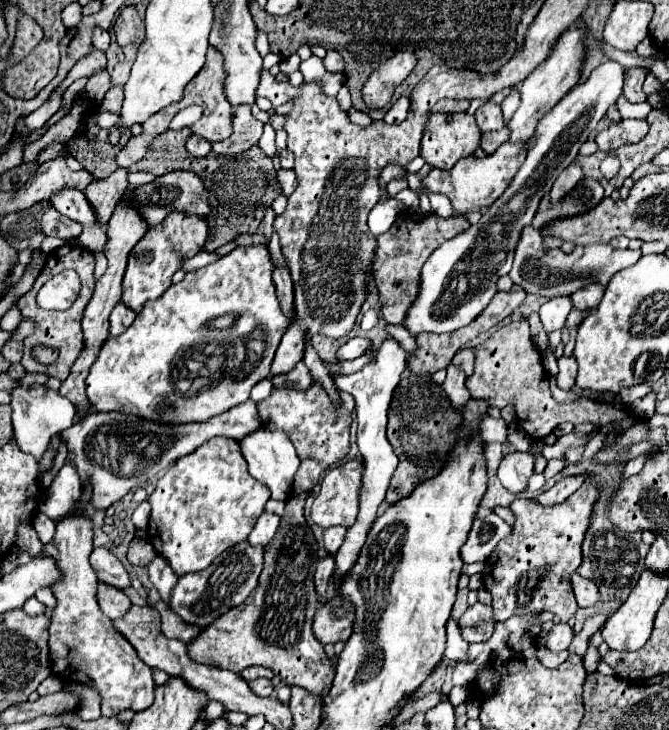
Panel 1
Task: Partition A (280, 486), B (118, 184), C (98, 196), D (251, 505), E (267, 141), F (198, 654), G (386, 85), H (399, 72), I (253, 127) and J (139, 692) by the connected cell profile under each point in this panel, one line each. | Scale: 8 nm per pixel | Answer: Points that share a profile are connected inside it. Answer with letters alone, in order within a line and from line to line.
A
B C
D
E
F
G H
I
J

